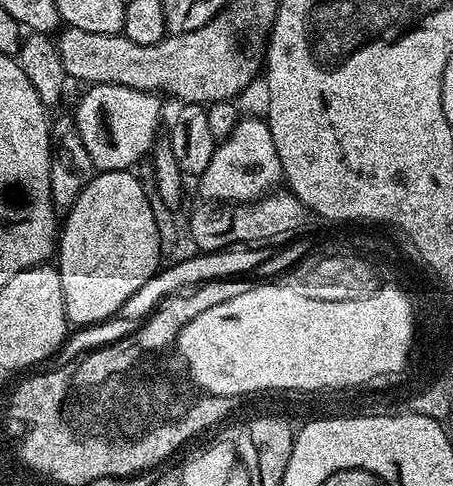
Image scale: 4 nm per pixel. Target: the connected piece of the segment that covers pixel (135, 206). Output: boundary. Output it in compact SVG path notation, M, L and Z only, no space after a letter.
M103 170L94 173L91 184L79 192L79 200L64 215L55 246L55 265L61 273L65 314L74 327L95 325L120 315L121 309L147 280L155 277L162 265L163 253L154 213L148 204L136 173L127 170Z

